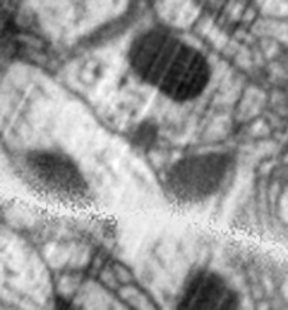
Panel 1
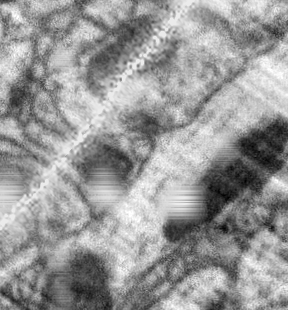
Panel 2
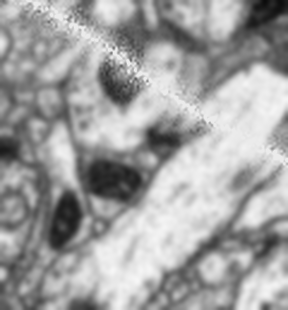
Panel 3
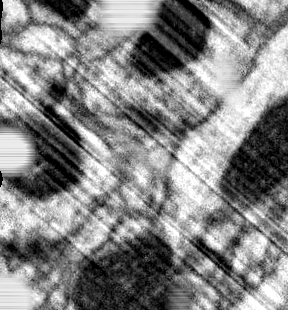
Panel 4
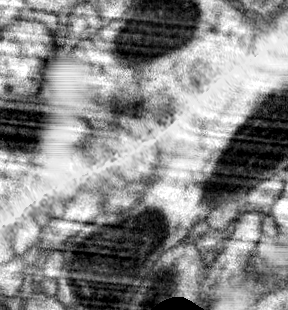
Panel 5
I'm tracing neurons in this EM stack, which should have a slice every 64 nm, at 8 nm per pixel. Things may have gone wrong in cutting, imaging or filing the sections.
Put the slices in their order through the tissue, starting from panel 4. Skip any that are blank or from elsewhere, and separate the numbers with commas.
4, 5, 2, 1, 3

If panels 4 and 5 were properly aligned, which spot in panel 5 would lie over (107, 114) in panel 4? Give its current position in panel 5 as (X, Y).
(97, 94)

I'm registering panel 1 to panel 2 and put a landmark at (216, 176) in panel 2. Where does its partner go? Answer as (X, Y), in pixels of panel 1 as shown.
(82, 188)

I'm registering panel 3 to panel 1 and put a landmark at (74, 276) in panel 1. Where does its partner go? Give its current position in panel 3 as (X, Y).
(215, 285)

